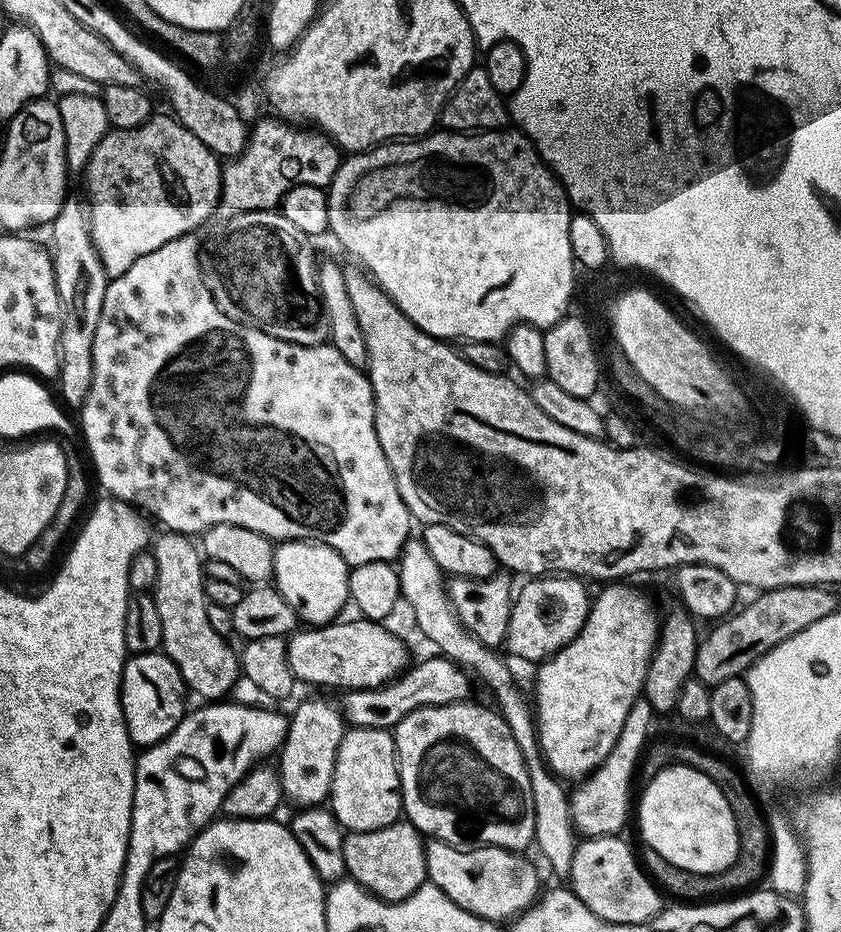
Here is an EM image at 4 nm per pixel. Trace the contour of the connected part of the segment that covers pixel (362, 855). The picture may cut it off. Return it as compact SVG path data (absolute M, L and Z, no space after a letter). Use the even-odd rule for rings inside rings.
M404 818L378 830L348 832L342 846L342 858L346 858L345 873L379 900L397 904L399 900L410 898L410 894L428 880L425 843L422 833Z

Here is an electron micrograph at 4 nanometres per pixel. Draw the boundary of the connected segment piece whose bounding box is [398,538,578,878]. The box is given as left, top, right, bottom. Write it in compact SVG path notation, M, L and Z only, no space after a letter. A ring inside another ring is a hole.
M409 538L404 543L404 550L398 557L400 573L400 594L405 605L412 607L412 616L418 627L424 631L424 636L432 644L437 644L439 655L447 656L456 664L461 664L465 672L480 680L492 691L496 699L495 707L510 726L510 734L514 734L514 742L518 742L518 750L522 750L522 762L526 766L526 774L532 783L534 798L534 844L544 855L546 863L552 867L552 872L560 878L570 874L570 864L574 862L574 850L578 843L576 825L572 822L572 801L569 789L554 775L544 760L540 751L540 741L536 731L536 721L530 704L524 701L524 696L512 685L512 672L508 664L495 648L488 648L474 634L470 634L460 625L456 617L456 608L450 602L446 587L445 573L441 572L438 562L430 558L430 550L426 550L423 539Z

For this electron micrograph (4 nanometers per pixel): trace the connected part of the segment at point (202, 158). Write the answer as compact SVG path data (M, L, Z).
M153 114L148 117L146 123L137 128L118 128L108 131L102 140L98 142L93 153L89 156L88 164L83 168L82 177L84 177L85 186L88 187L86 207L88 209L90 238L98 250L98 258L109 278L126 274L126 270L130 270L130 266L134 266L134 262L138 262L138 258L158 250L158 246L166 246L166 242L174 242L180 236L195 233L197 231L196 227L204 223L211 216L212 211L214 213L217 211L220 202L220 185L222 183L221 161L206 146L202 146L202 142L198 142L198 138L194 138L194 134L190 134L190 130L186 130L186 126L182 126L175 115L167 115Z

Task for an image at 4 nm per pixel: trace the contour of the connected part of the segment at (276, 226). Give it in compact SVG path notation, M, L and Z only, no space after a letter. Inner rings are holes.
M280 210L240 212L225 221L221 233L203 241L200 254L200 272L222 314L287 344L325 343L328 316L320 299L318 259L310 237Z

